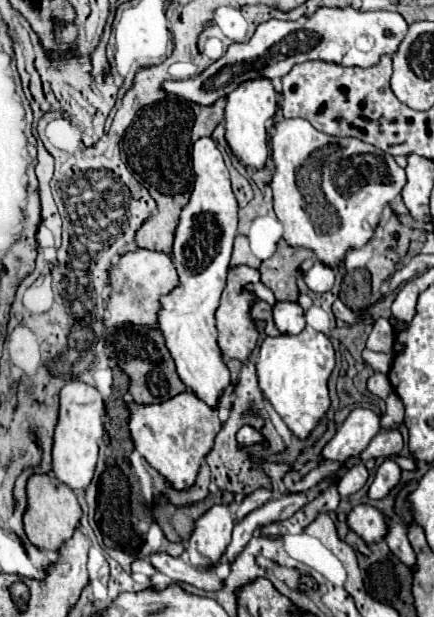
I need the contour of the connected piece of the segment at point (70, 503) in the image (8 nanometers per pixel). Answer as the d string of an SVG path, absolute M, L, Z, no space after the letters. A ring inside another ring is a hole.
M35 474L27 482L27 496L29 496L29 508L25 512L25 532L29 540L43 550L59 552L59 548L73 536L73 532L79 528L79 520L83 516L83 510L77 502L77 496L73 490L67 490L61 482L57 482L49 474Z

